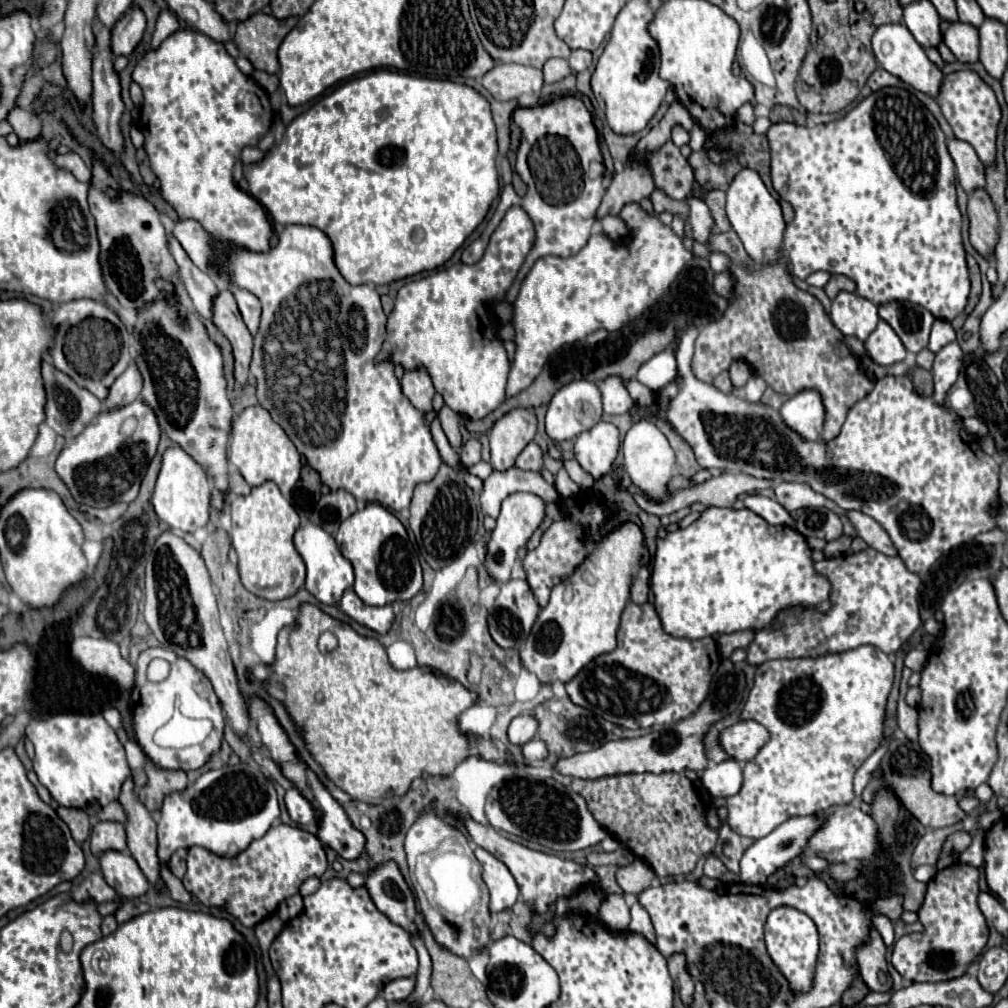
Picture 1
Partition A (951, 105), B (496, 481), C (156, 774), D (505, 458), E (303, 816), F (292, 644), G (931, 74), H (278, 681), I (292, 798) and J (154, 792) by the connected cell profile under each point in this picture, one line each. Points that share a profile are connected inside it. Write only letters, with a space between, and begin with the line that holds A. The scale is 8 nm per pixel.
A
B
C J
D
E I
F H
G

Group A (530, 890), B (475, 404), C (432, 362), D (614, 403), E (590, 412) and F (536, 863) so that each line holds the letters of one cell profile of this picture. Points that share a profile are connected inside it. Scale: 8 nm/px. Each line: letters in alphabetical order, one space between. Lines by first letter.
A F
B C
D
E

